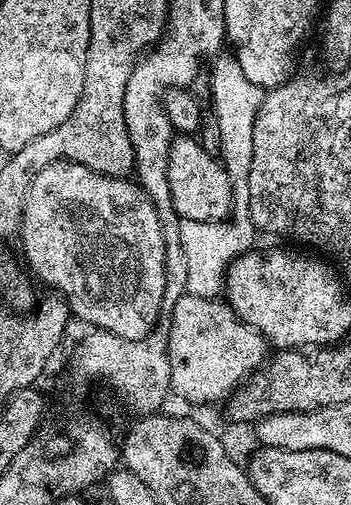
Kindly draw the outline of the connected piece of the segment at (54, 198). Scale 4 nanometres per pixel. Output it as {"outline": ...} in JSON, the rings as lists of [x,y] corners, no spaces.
{"outline":[[[58,160],[55,164],[45,166],[45,170],[41,170],[37,174],[37,178],[33,178],[29,194],[23,200],[23,221],[19,223],[17,236],[18,239],[23,239],[23,256],[27,259],[28,264],[26,267],[33,273],[34,279],[40,285],[42,285],[41,283],[48,284],[51,287],[48,289],[54,290],[62,296],[63,301],[67,303],[70,315],[74,319],[76,316],[77,319],[92,324],[95,327],[92,329],[112,332],[123,342],[146,341],[143,339],[154,330],[155,323],[159,320],[159,311],[164,311],[165,308],[163,303],[163,295],[165,294],[165,238],[161,230],[161,222],[157,218],[157,210],[138,183],[127,178],[106,176],[68,160]]]}

